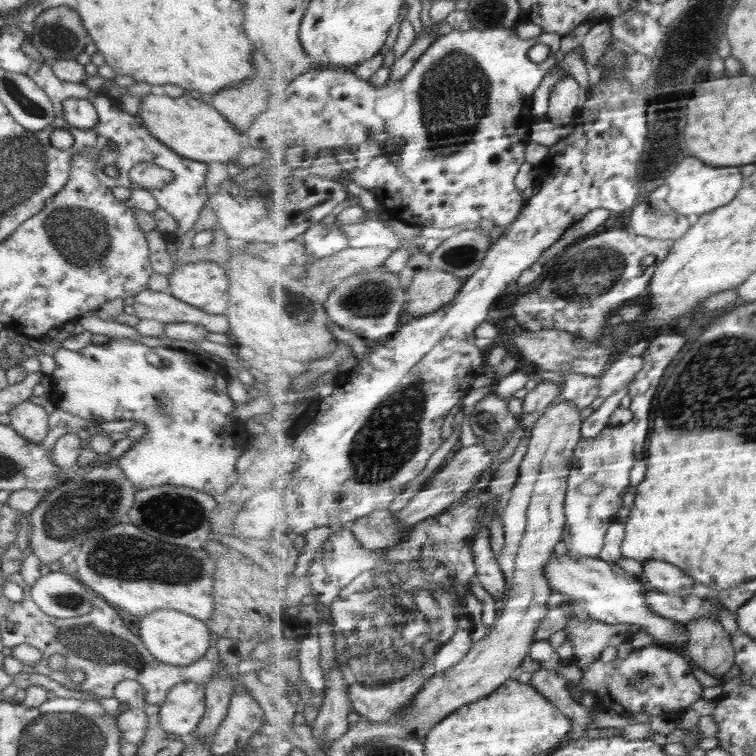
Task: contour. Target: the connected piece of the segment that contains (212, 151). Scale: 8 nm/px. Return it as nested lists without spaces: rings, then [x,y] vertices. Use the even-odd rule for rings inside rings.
[[[187,91],[178,98],[148,93],[141,99],[141,111],[138,116],[143,120],[143,125],[149,130],[150,136],[154,136],[158,142],[168,146],[176,154],[193,161],[207,164],[238,163],[238,154],[248,143],[246,136],[240,134],[220,111],[207,102],[193,98]]]

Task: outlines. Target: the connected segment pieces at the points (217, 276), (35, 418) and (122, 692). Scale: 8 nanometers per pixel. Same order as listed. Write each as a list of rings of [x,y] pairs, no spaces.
[[[212,261],[186,263],[168,277],[168,292],[179,301],[210,314],[227,311],[230,285],[222,265]]]
[[[26,400],[14,406],[8,413],[12,428],[28,442],[42,444],[48,432],[48,414],[46,408]]]
[[[124,680],[114,687],[113,697],[119,700],[122,708],[121,714],[117,718],[117,725],[121,732],[122,741],[138,745],[144,740],[147,730],[147,713],[144,712],[144,707],[148,705],[148,702],[145,701],[143,686],[133,680]]]

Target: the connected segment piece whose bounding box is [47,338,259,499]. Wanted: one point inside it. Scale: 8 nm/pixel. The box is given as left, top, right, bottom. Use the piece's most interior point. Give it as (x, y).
(192, 440)

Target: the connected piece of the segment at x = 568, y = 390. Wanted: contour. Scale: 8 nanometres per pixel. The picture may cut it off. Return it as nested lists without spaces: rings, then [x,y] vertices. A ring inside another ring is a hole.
[[[565,374],[562,399],[570,402],[572,406],[578,406],[580,412],[591,404],[596,402],[596,398],[600,397],[603,388],[600,377],[594,377],[586,374]]]

